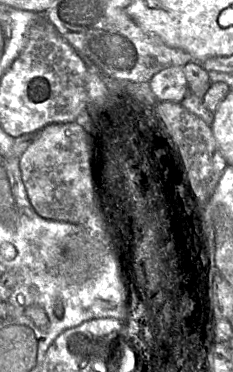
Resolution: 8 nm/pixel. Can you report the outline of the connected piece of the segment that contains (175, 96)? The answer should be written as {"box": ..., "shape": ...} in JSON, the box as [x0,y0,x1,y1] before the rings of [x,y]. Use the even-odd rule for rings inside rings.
{"box":[150,66,189,103],"shape":[[[171,66],[157,72],[150,80],[150,87],[158,101],[181,103],[189,93],[183,66]]]}

